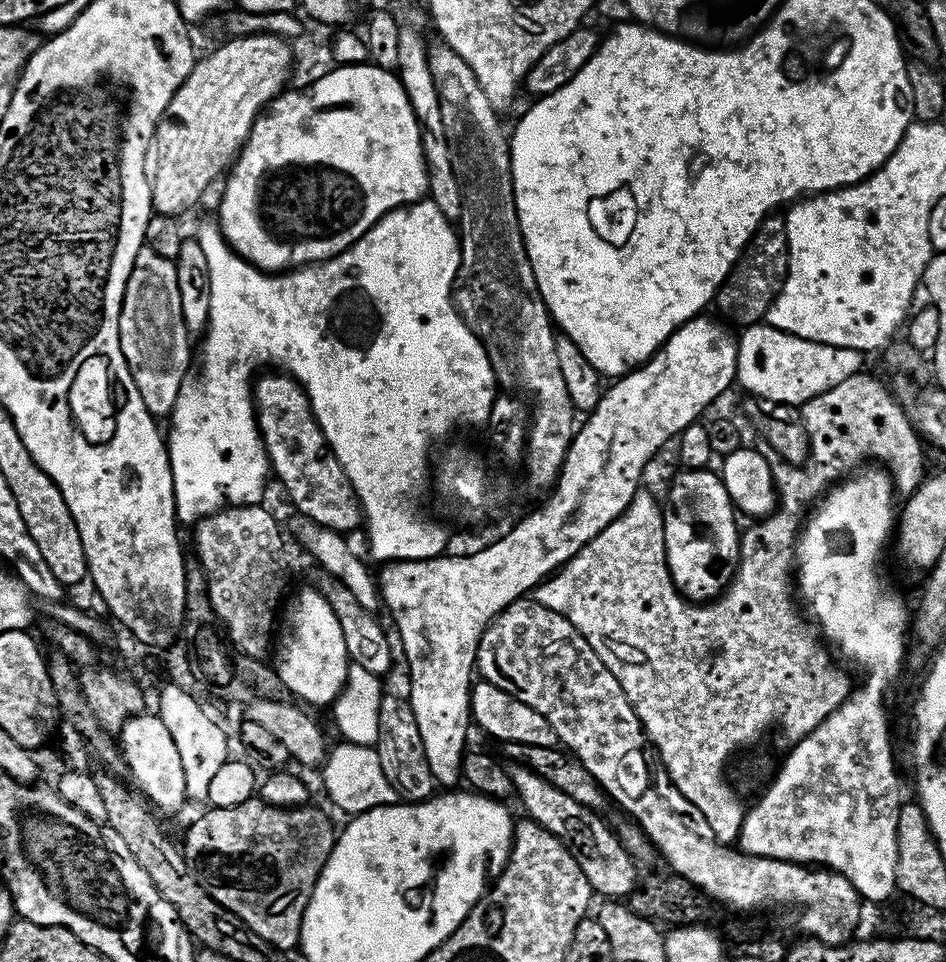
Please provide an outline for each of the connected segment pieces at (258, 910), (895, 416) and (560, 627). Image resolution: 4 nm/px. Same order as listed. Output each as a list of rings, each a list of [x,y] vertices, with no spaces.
[[[250,798],[233,808],[209,807],[207,811],[205,816],[198,817],[189,826],[184,844],[182,842],[184,860],[197,883],[202,882],[202,876],[197,876],[204,866],[202,860],[218,860],[218,856],[246,858],[252,846],[252,862],[258,864],[258,870],[250,878],[232,880],[228,886],[222,886],[214,878],[210,878],[212,886],[208,893],[268,944],[275,945],[276,940],[281,940],[284,944],[291,940],[292,943],[299,941],[300,923],[304,908],[308,905],[308,896],[330,858],[331,847],[316,840],[316,836],[312,836],[303,827],[302,844],[290,842],[290,834],[296,826],[294,810],[265,804],[259,798]]]
[[[857,372],[830,390],[808,399],[799,407],[798,418],[808,438],[810,459],[807,463],[792,465],[773,452],[767,455],[777,497],[786,504],[793,500],[792,508],[788,508],[793,534],[800,528],[802,504],[813,503],[833,482],[855,469],[864,456],[882,460],[880,462],[890,471],[893,487],[904,496],[913,494],[925,477],[922,440],[915,425],[885,386],[868,374]]]
[[[535,598],[514,601],[482,634],[476,647],[476,668],[496,672],[494,682],[503,692],[541,712],[551,735],[555,739],[557,736],[601,785],[613,784],[614,789],[626,794],[624,770],[636,768],[640,778],[640,766],[630,766],[632,758],[640,758],[646,751],[638,714],[625,710],[628,699],[618,678],[610,674],[590,642],[565,616],[542,606]]]

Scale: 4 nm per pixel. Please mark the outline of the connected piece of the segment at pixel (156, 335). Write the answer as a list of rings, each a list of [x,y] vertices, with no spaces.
[[[153,248],[140,249],[134,258],[134,270],[126,282],[122,310],[118,318],[120,349],[128,363],[130,374],[146,402],[153,418],[171,417],[176,399],[185,387],[184,375],[188,363],[193,363],[194,352],[188,345],[190,333],[184,325],[182,294],[178,290],[178,274],[173,261]]]

